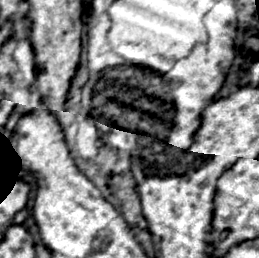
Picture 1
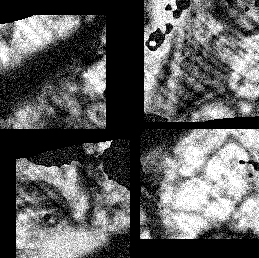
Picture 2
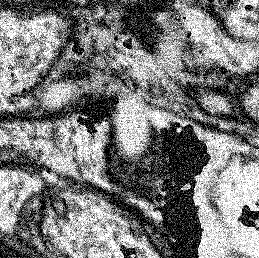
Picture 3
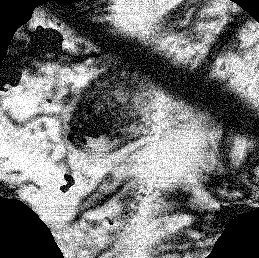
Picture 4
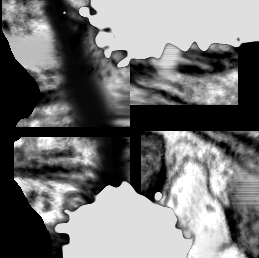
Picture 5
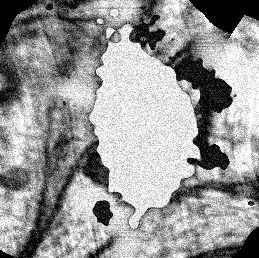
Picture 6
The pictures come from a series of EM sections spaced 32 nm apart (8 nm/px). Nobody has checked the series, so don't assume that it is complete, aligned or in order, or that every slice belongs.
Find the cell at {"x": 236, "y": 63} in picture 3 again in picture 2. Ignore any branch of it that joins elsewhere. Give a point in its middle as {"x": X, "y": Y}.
{"x": 243, "y": 53}

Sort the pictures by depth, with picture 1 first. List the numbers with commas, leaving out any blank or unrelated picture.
1, 6, 4, 5, 3, 2

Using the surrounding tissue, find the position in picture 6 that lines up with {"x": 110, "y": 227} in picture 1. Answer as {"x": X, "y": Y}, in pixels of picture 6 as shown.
{"x": 31, "y": 176}

